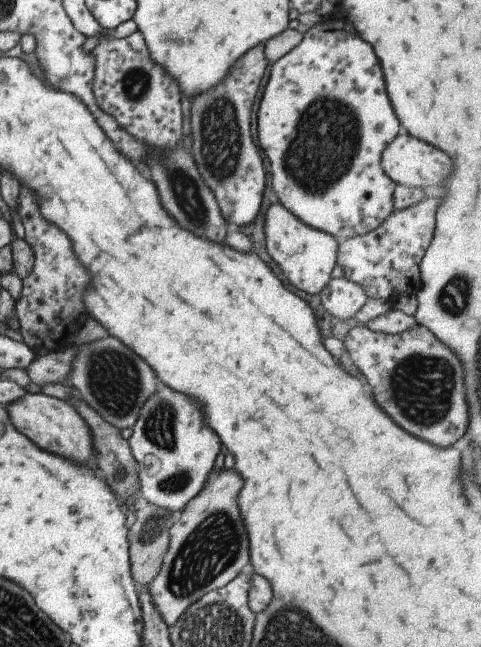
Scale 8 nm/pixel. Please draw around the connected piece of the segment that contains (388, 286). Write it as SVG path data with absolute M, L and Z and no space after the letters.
M438 198L417 203L393 214L379 227L364 235L354 236L339 244L337 264L344 271L344 277L364 288L369 298L397 302L401 297L416 294L420 288L420 266L426 254L426 248L434 234L434 214Z

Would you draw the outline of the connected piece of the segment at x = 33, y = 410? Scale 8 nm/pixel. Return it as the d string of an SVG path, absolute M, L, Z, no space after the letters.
M38 392L38 394L28 393L5 408L8 410L12 426L18 432L24 432L24 436L28 436L40 448L78 460L85 465L90 465L89 460L92 456L96 456L96 448L92 444L92 432L69 402Z

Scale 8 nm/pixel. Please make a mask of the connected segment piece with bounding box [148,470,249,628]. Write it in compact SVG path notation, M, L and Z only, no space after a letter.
M212 472L208 483L177 517L170 530L169 550L160 573L148 587L149 596L168 628L195 601L216 588L227 586L249 567L248 534L236 504L242 478L236 472Z

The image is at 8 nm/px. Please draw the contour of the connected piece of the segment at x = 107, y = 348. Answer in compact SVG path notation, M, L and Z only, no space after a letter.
M112 336L94 340L87 346L78 346L78 356L72 362L68 381L74 384L80 398L92 410L119 430L132 428L136 424L144 400L156 392L156 376L152 368Z

